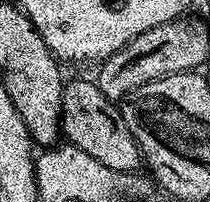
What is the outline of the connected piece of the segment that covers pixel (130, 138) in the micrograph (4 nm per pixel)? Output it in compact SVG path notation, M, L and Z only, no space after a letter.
M77 78L66 81L61 105L61 132L68 145L87 152L99 160L99 164L107 164L107 168L118 172L130 172L143 162L141 149L137 146L131 128L123 120L118 103L112 98L103 96L96 81Z

